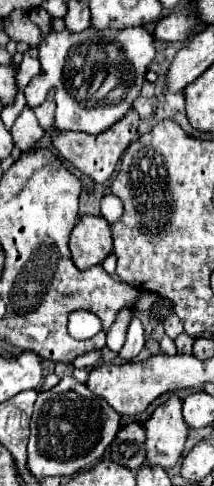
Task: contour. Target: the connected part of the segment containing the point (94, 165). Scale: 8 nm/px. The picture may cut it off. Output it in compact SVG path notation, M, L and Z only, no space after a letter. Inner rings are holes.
M54 100L34 106L32 112L36 114L44 132L48 132L52 136L52 144L62 154L62 158L70 160L80 172L90 176L94 182L106 182L112 176L120 156L124 154L124 150L136 136L136 128L138 128L138 112L134 108L130 108L130 112L126 112L126 116L118 124L114 124L114 128L108 128L106 132L100 132L98 136L90 136L90 134L82 134L82 132L58 132L54 128Z

